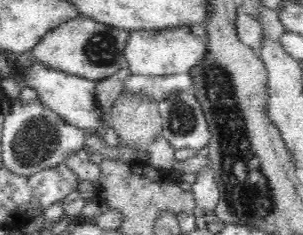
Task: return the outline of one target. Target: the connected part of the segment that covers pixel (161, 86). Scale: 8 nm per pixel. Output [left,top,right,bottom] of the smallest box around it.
[124,72,194,101]

